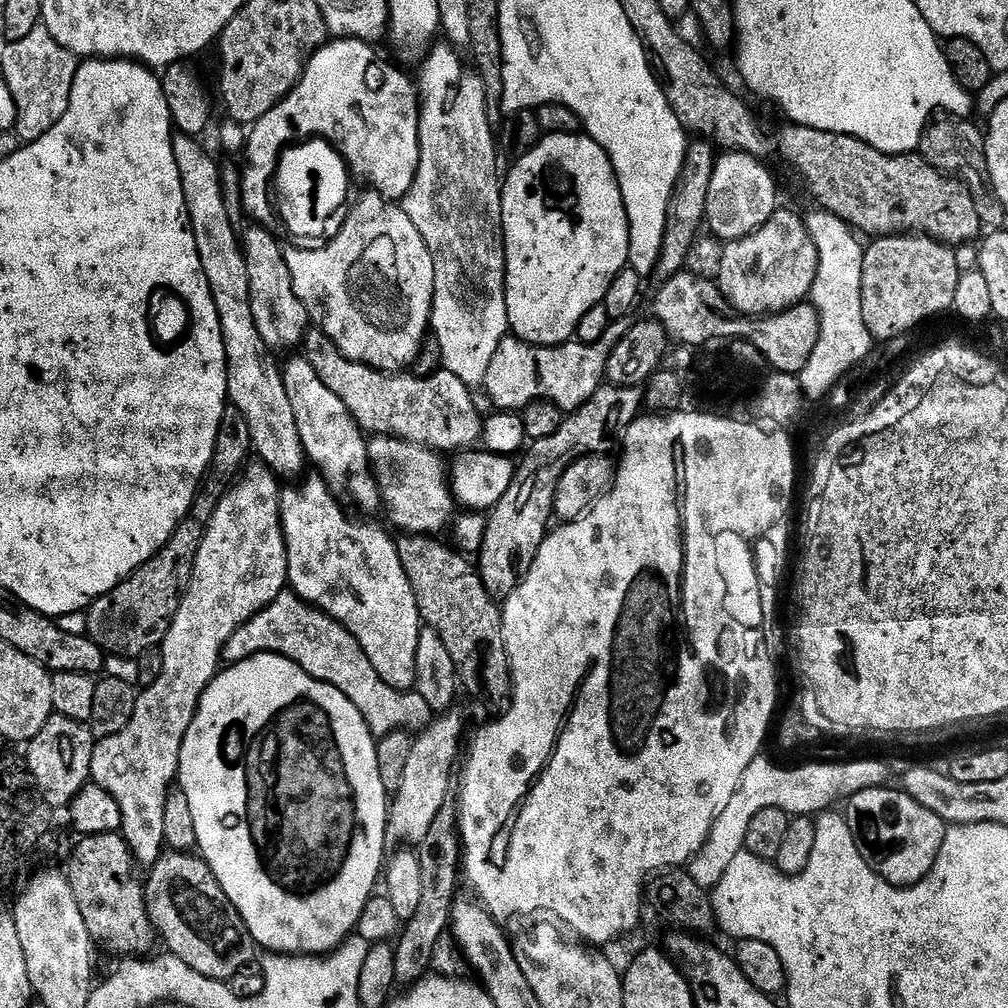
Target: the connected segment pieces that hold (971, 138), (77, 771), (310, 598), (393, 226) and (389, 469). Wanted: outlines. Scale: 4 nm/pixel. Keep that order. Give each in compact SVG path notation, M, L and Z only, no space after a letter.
M964 118L940 119L929 123L928 127L924 129L924 136L920 139L918 149L919 155L923 156L924 161L930 166L934 166L943 176L951 176L953 180L958 180L966 185L972 191L974 206L978 206L981 214L997 211L996 192L992 188L990 170L986 162L985 133L981 129L979 132L974 125L968 124L972 122Z
M54 714L46 726L27 745L27 771L31 772L44 795L44 801L54 810L67 809L89 783L92 774L92 752L97 741L87 723Z
M319 474L310 476L295 486L285 487L280 494L280 517L291 591L338 621L354 638L358 638L358 646L366 650L366 658L370 658L374 670L378 670L387 684L401 690L411 689L416 683L422 621L410 578L406 578L402 558L398 558L396 540L388 537L376 524L359 524L354 517L347 516L343 506L336 501L339 500L337 493L328 487L328 483Z
M371 190L365 191L365 193L365 196L356 205L355 203L351 205L343 228L324 248L304 251L295 246L288 246L284 248L284 257L286 266L290 270L290 278L294 282L294 292L306 306L309 321L333 340L341 354L359 364L377 368L379 372L400 374L411 369L408 367L419 358L420 347L424 344L424 335L427 337L430 332L432 303L434 302L434 258L430 254L422 234L418 234L418 226L414 226L414 222L410 222L410 218L399 203L385 200L383 196Z
M372 436L368 440L368 461L380 488L383 511L388 511L392 524L404 534L432 536L447 529L454 520L454 497L450 472L445 457L430 448L423 448L393 436Z

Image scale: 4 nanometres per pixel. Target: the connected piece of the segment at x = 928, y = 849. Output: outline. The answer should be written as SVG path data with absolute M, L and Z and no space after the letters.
M888 787L867 788L851 796L846 802L846 819L858 850L870 867L895 888L911 888L914 884L921 884L932 873L932 867L942 850L946 825L942 818L938 818L938 814L930 814L926 806L918 806L918 802L914 802L914 798L907 796L904 791L896 789L895 792Z

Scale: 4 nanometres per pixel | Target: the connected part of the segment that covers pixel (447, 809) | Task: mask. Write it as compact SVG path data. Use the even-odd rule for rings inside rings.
M455 803L442 806L438 818L430 826L430 834L418 845L422 866L422 899L414 918L405 923L399 937L400 948L395 951L395 980L402 988L414 986L429 973L434 952L452 923L452 908L458 893L456 883L462 880L462 845L460 842L460 814Z

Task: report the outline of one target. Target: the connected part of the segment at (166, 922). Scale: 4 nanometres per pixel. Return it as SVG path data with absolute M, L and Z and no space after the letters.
M165 851L155 864L151 865L149 876L146 876L143 903L148 904L148 916L156 927L158 935L171 955L182 958L186 966L198 970L198 974L206 974L206 978L232 982L232 979L255 958L258 945L252 939L248 928L242 922L238 910L226 898L218 878L210 870L210 866L199 855Z

